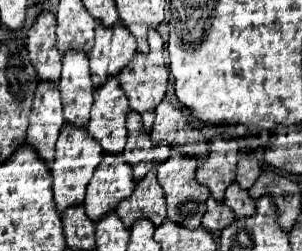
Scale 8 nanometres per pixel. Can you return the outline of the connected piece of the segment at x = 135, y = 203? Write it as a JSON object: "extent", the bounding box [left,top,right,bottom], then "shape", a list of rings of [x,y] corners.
{"extent":[117,170,165,228],"shape":[[[155,170],[147,172],[147,176],[135,184],[133,194],[119,202],[117,214],[127,228],[131,228],[139,218],[149,218],[155,226],[165,220],[165,194],[161,194],[161,186],[155,176]]]}

